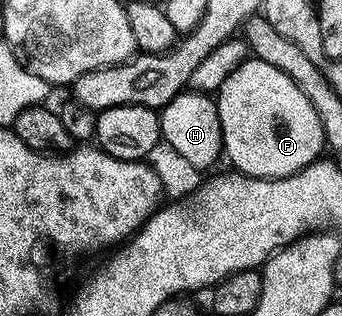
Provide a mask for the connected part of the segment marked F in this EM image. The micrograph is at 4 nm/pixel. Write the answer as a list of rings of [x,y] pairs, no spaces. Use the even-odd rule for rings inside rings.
[[[254,57],[245,60],[227,81],[215,92],[215,102],[219,113],[219,125],[223,129],[223,155],[234,163],[242,175],[253,175],[256,179],[281,179],[302,171],[314,162],[326,146],[324,129],[312,107],[312,101],[303,95],[291,77],[272,65],[267,65]]]

